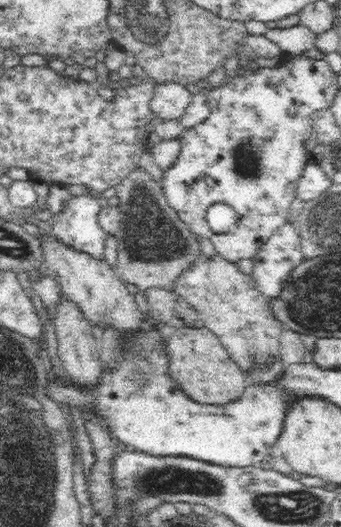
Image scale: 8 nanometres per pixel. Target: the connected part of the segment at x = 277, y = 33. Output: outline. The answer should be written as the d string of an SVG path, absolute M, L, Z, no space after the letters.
M304 25L268 29L264 37L279 45L283 56L299 56L305 51L315 48L317 34Z

